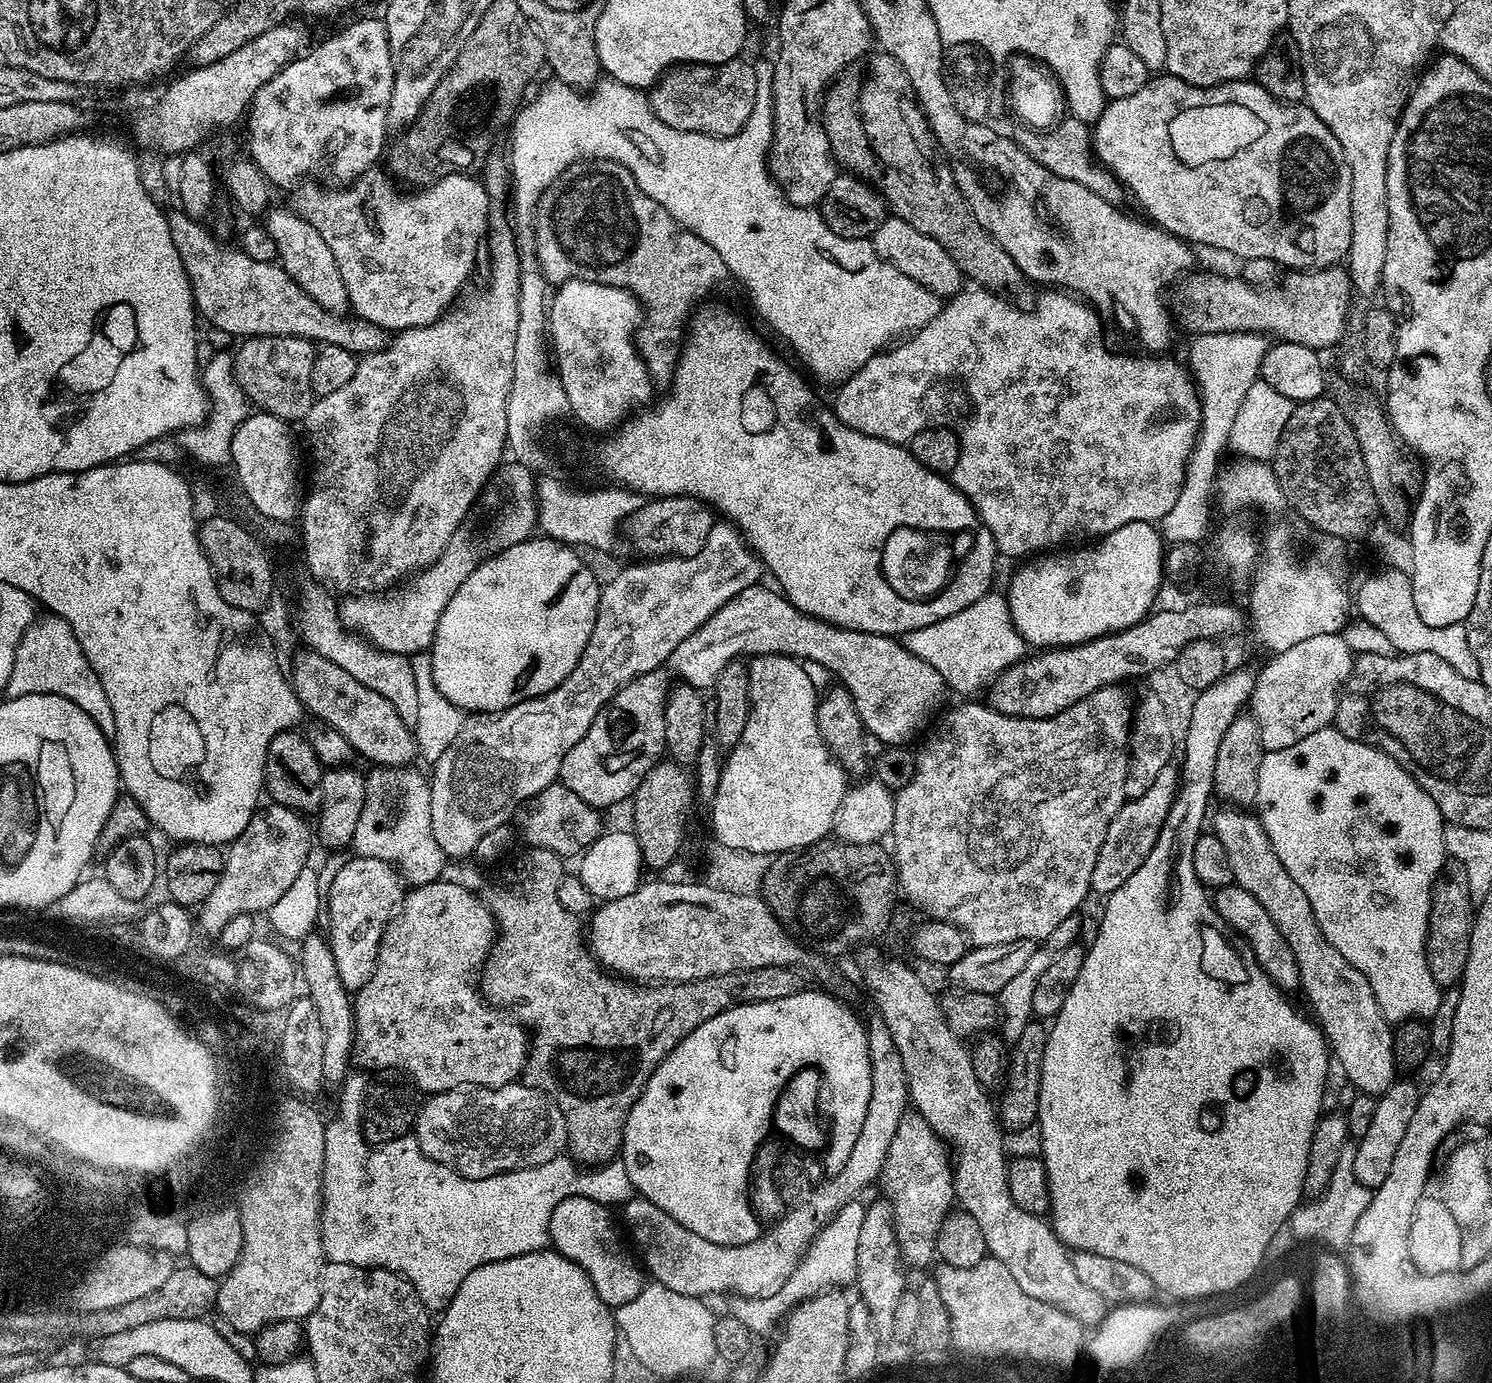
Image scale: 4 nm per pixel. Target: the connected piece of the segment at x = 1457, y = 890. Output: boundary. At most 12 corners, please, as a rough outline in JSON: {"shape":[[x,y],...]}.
{"shape":[[1462,862],[1432,888],[1426,962],[1448,990],[1464,978],[1474,905]]}

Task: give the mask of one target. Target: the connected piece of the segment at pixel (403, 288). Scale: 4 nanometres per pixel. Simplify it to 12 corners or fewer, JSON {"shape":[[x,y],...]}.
{"shape":[[455,172],[301,183],[294,208],[351,311],[433,324],[481,255],[490,201]]}

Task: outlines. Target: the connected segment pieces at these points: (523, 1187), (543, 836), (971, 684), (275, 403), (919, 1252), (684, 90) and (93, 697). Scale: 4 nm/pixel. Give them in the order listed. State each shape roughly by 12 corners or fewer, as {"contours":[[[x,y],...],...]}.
{"contours":[[[324,1125],[325,1261],[440,1314],[478,1266],[549,1247],[554,1206],[633,1199],[623,1159],[481,1180],[411,1135]],[[557,782],[514,817],[525,845],[576,858],[601,809]],[[1007,595],[902,637],[964,698],[1025,659]],[[250,336],[232,357],[249,405],[285,422],[314,403],[317,345]],[[905,1111],[878,1188],[907,1269],[955,1205],[947,1145]],[[744,58],[673,66],[647,97],[674,130],[733,136],[758,94]],[[61,616],[22,634],[7,692],[58,694],[115,737],[114,710]]]}

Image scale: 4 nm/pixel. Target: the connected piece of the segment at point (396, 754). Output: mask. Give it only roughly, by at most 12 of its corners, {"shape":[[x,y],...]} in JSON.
{"shape":[[304,650],[290,668],[303,711],[384,770],[417,759],[386,698]]}

